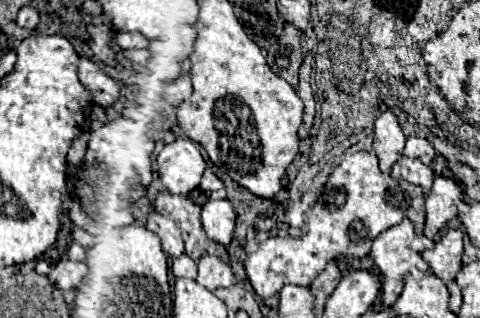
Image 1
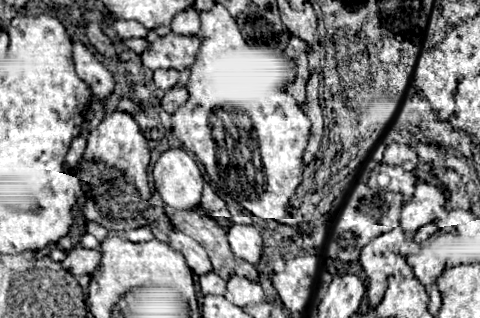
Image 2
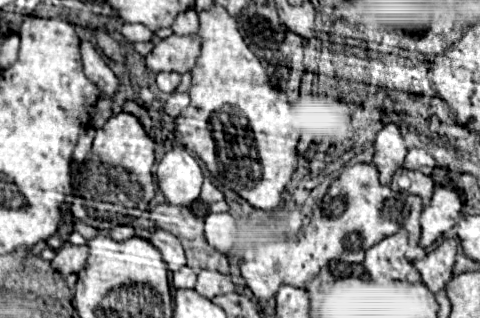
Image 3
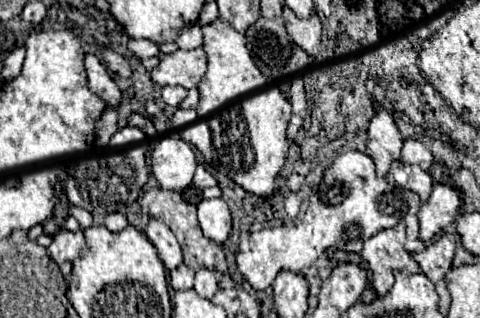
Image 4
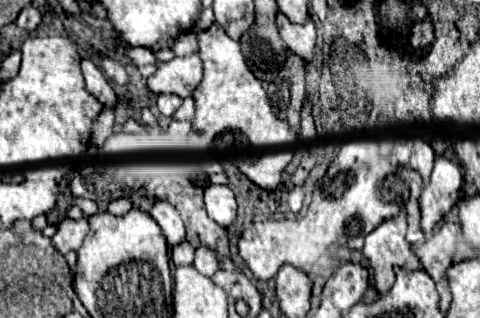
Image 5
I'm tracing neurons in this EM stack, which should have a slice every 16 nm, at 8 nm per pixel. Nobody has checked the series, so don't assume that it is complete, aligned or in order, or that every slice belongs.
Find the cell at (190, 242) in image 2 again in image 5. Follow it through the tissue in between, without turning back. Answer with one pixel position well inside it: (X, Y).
(171, 222)

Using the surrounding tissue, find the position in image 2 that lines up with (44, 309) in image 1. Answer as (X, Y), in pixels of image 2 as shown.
(56, 294)

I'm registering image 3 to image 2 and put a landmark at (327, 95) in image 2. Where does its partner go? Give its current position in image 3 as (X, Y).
(320, 90)

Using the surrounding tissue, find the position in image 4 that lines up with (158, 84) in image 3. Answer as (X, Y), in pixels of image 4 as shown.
(164, 97)

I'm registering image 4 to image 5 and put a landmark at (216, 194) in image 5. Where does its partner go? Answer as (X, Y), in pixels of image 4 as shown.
(210, 208)

